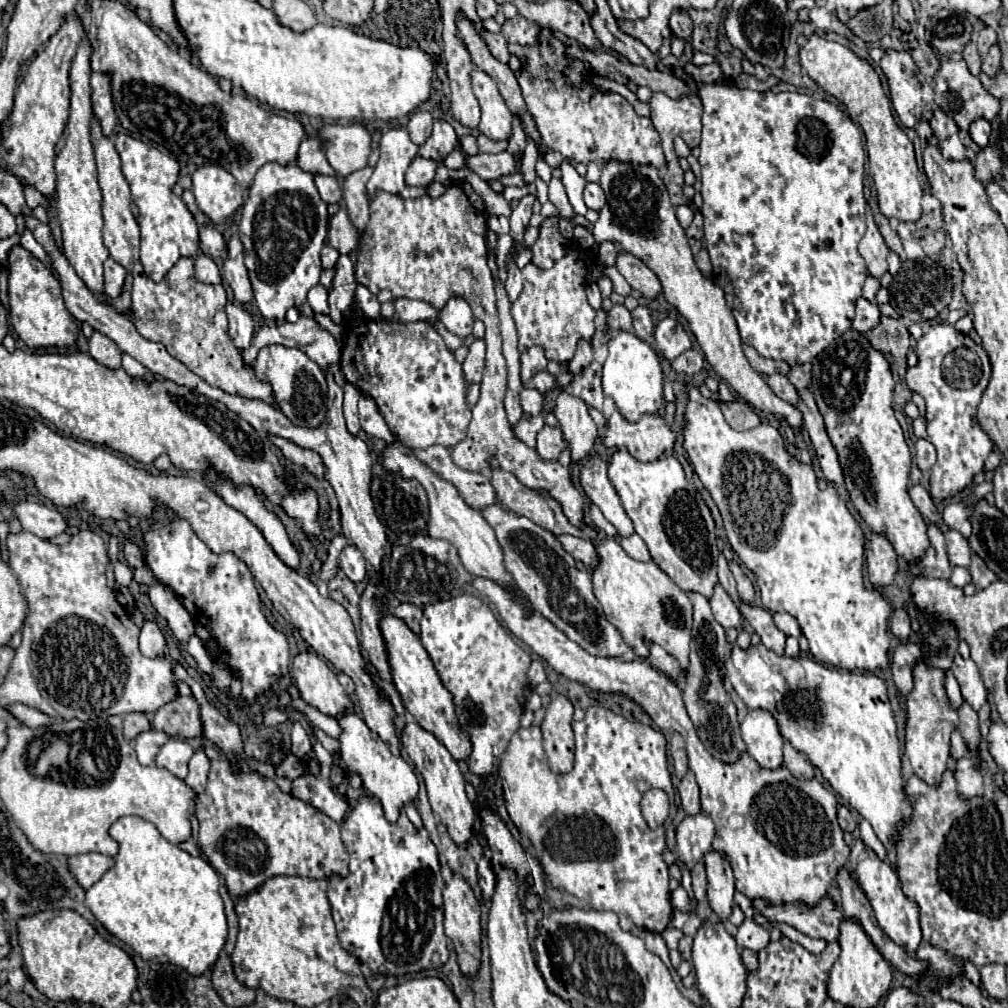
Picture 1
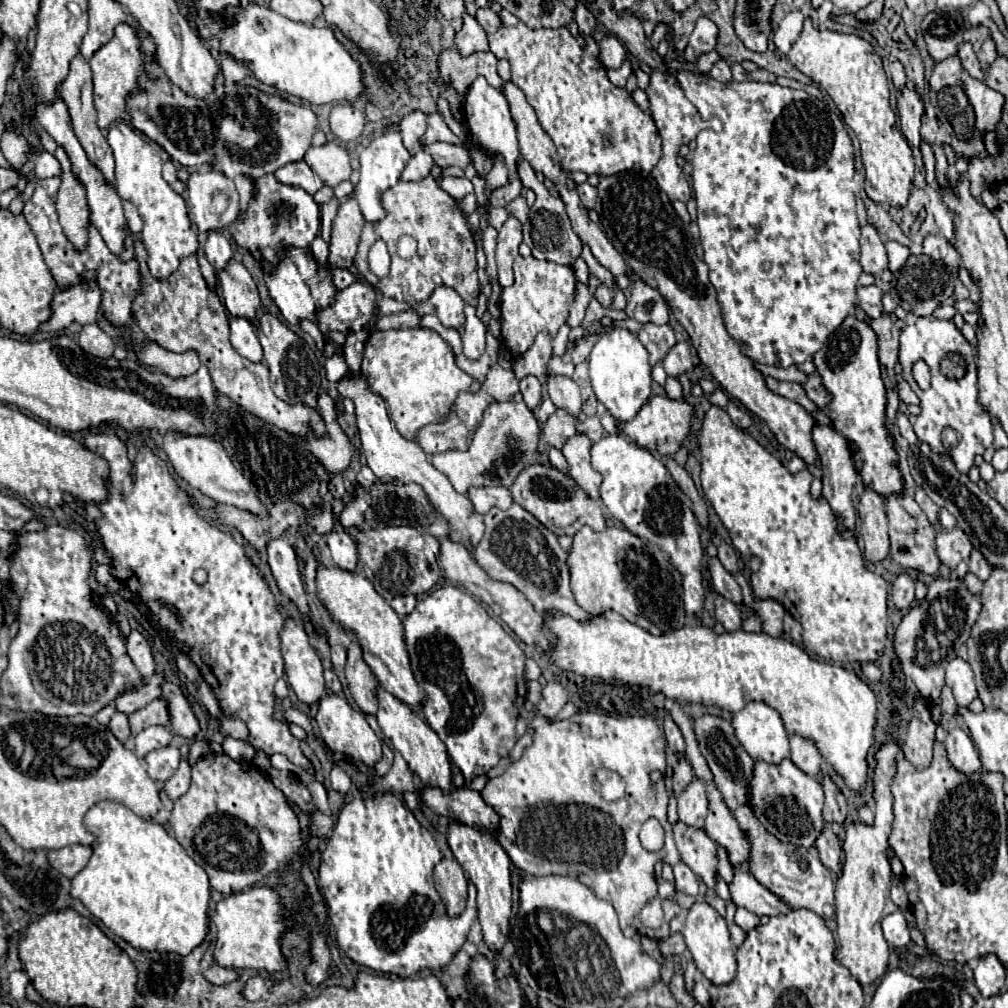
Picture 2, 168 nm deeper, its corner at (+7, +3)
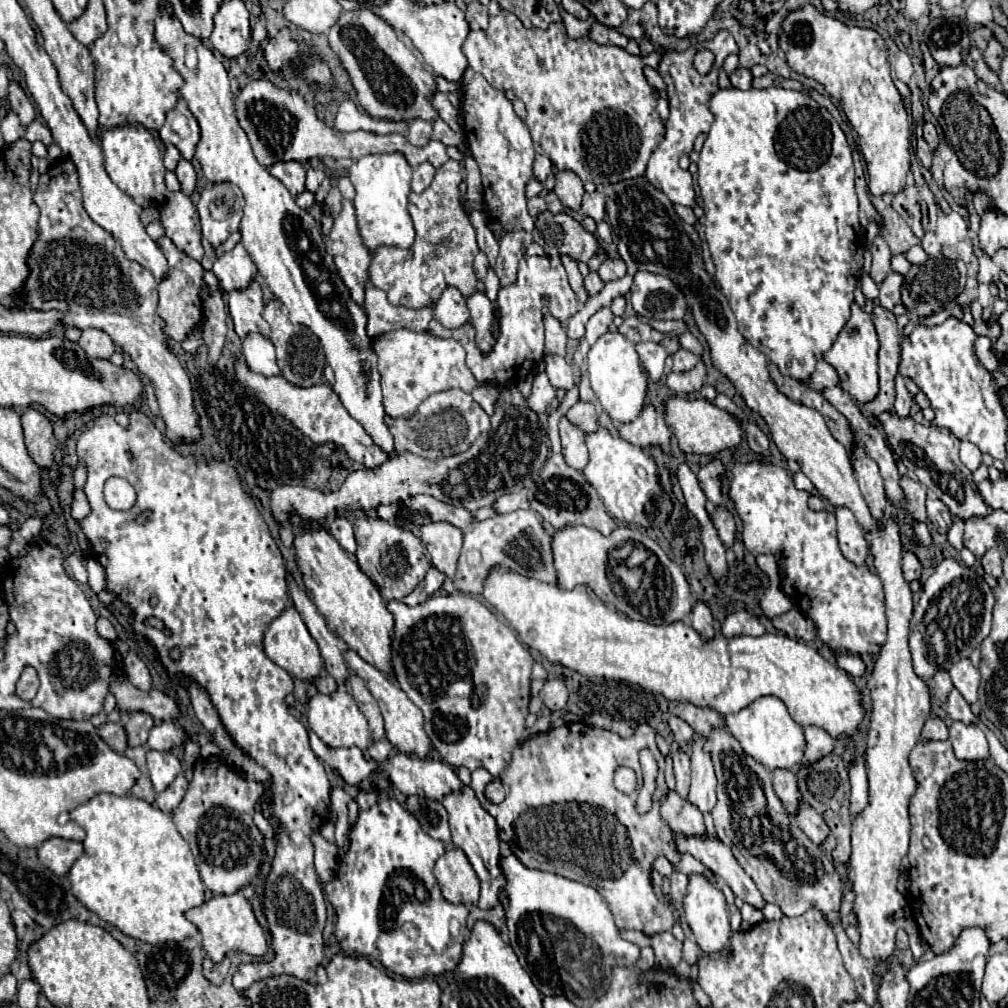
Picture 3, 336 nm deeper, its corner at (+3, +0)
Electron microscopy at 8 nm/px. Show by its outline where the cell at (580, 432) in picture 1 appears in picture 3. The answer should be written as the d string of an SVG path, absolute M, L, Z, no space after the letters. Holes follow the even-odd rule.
M549 355L547 357L547 369L545 369L551 385L555 389L571 391L575 387L575 373L573 367L559 355Z

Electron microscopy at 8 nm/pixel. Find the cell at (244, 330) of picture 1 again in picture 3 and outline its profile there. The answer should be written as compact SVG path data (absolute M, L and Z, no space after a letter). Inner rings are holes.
M247 333L241 343L243 343L243 357L251 371L267 377L279 375L279 367L275 363L275 347L267 337L259 333Z

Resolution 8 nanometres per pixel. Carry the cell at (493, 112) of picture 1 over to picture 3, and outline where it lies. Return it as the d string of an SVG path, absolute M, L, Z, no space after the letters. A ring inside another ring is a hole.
M467 69L463 73L463 119L465 119L465 135L471 147L471 153L481 169L483 177L483 201L485 215L489 217L491 231L497 239L501 239L507 231L523 229L533 231L535 219L527 213L527 197L525 183L533 177L533 157L535 147L529 135L529 129L521 117L513 111L511 101L503 91L491 87L481 73Z

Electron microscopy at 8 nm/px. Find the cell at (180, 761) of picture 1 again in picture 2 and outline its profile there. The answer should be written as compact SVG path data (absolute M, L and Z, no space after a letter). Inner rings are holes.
M165 746L165 748L159 748L159 750L153 750L145 756L145 762L147 762L147 774L153 778L153 780L161 780L165 782L167 778L173 776L173 772L177 770L179 766L179 750L175 746Z

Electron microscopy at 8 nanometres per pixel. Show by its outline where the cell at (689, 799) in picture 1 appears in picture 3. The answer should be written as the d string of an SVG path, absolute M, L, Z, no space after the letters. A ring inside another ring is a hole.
M679 751L673 755L673 769L675 769L675 779L677 779L677 793L685 799L689 791L689 777L691 777L691 765L689 765L689 755Z

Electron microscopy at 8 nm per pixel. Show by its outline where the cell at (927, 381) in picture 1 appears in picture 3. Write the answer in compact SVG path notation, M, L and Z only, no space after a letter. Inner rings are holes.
M949 317L941 325L923 327L917 325L911 335L901 341L899 373L913 379L913 383L929 397L935 419L931 425L947 427L957 439L971 441L981 453L989 453L993 459L1005 459L1007 443L1007 417L997 397L997 389L1007 387L1007 377L1001 373L989 375L979 363L973 343L977 335L971 325Z

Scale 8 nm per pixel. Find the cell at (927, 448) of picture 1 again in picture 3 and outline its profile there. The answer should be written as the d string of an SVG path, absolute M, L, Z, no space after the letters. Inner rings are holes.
M901 375L895 377L895 389L897 389L897 399L895 399L895 413L903 419L909 415L911 403L913 403L913 395L907 391L905 387L905 379Z

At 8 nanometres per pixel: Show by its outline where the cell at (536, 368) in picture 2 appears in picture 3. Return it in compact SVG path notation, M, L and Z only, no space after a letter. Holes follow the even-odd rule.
M553 317L545 319L545 355L561 355L565 357L567 333L561 323Z

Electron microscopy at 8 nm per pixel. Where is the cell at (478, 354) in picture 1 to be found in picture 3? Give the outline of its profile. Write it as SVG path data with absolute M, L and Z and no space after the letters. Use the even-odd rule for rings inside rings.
M473 293L467 297L467 307L471 311L471 325L477 331L475 343L481 353L489 353L497 335L497 307L485 293Z

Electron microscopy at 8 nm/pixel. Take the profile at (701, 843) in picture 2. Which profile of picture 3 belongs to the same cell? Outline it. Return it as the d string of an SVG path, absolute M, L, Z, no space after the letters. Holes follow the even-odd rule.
M675 791L667 793L667 799L661 805L661 817L669 823L669 827L679 837L705 837L705 823L701 811L681 799Z

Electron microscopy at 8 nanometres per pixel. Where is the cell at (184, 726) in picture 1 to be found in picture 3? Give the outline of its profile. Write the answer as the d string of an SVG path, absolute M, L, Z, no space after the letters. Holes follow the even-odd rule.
M133 711L127 721L125 721L125 731L127 731L127 739L129 739L129 747L137 747L137 745L145 745L147 733L153 727L153 717L143 713L143 711Z

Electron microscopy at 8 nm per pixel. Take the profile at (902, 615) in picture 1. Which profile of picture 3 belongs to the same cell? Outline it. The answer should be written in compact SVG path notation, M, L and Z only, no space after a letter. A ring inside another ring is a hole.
M911 551L903 555L903 577L907 581L915 581L921 577L921 563L917 561L917 557Z

